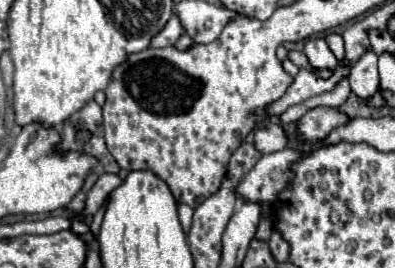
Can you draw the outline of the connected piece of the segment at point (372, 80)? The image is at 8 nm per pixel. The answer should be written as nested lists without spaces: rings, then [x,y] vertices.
[[[367,51],[351,69],[347,75],[351,83],[351,91],[359,99],[371,97],[375,89],[379,89],[379,73],[377,73],[377,55],[373,51]]]

